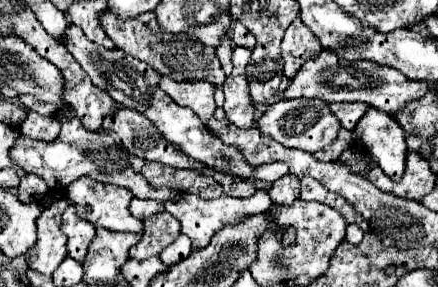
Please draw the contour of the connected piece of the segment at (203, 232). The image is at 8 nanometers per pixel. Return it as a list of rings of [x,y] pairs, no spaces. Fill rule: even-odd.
[[[259,189],[253,197],[247,197],[247,199],[233,199],[229,195],[221,195],[217,199],[205,201],[201,197],[193,197],[191,193],[183,193],[181,195],[181,201],[167,201],[165,203],[165,209],[181,223],[181,233],[191,239],[191,249],[197,251],[197,249],[207,247],[209,241],[211,241],[211,237],[219,229],[223,229],[225,225],[237,225],[237,223],[245,221],[251,215],[265,213],[271,205],[273,205],[273,201],[271,201],[269,193],[263,191],[263,189]]]

